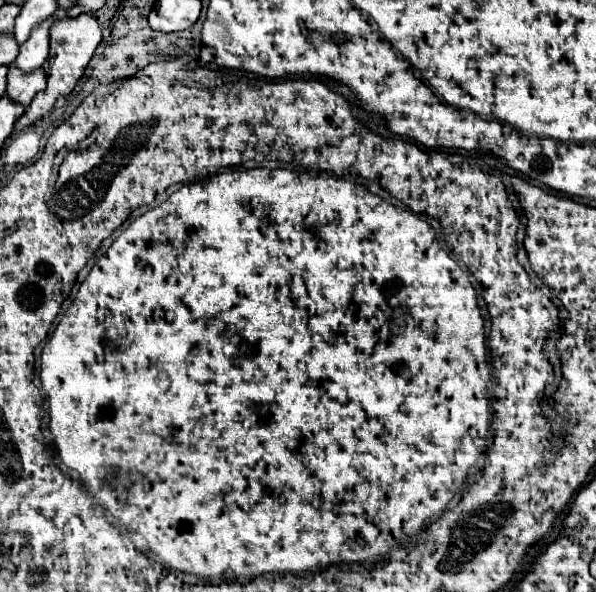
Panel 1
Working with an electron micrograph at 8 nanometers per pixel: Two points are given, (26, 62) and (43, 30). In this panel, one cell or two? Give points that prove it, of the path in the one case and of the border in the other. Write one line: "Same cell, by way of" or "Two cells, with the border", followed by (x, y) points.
Same cell, by way of (36, 53)

